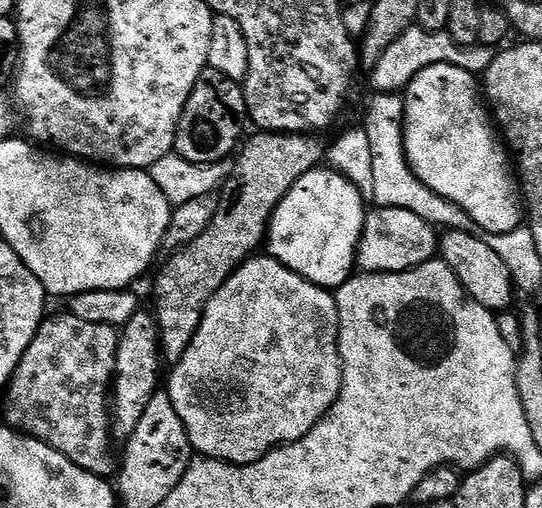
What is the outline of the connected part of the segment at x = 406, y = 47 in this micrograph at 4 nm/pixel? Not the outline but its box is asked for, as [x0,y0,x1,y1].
[370,27,495,93]

